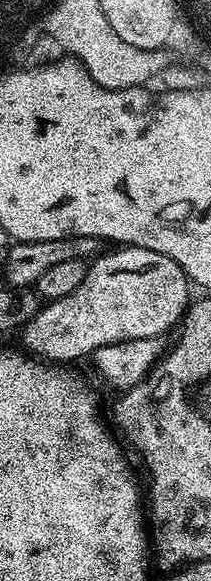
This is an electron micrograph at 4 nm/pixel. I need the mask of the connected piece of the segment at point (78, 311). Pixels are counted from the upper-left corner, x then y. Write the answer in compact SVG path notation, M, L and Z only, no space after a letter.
M122 245L92 259L88 263L83 284L71 292L71 296L63 296L46 301L41 311L20 331L20 345L32 352L38 359L50 364L73 364L76 358L88 359L94 350L107 344L119 344L123 340L143 340L147 337L162 337L169 329L182 321L183 315L190 305L189 290L191 283L183 268L171 260L171 256L151 252L151 248Z

